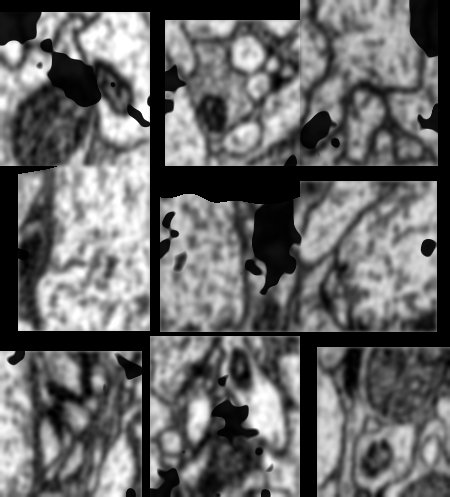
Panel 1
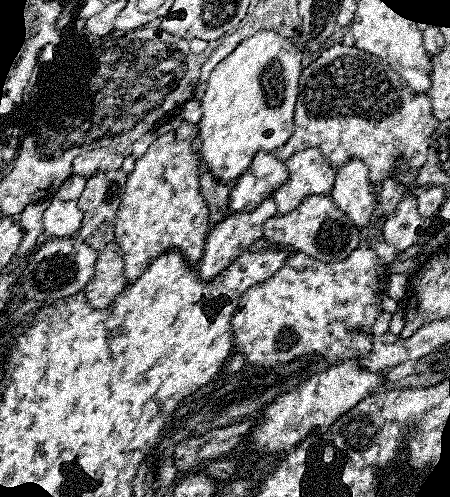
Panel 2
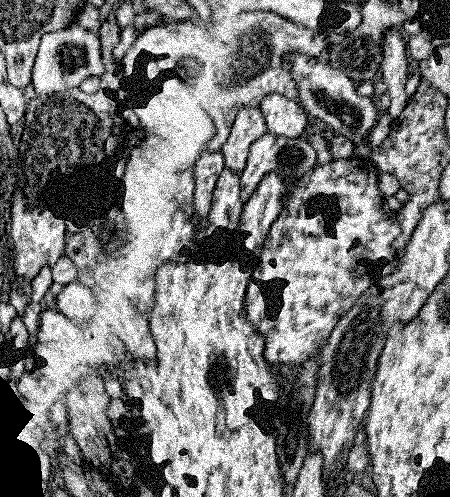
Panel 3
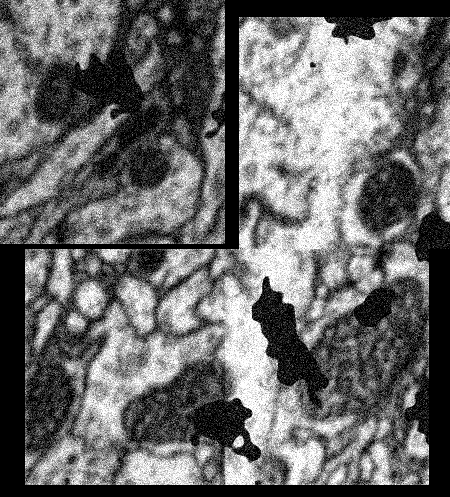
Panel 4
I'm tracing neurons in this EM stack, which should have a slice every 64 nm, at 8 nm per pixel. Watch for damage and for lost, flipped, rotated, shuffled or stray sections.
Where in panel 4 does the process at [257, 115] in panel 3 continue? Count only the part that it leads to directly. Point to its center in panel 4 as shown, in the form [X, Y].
[173, 309]

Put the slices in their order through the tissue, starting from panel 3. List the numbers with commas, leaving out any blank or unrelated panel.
3, 1, 2, 4

